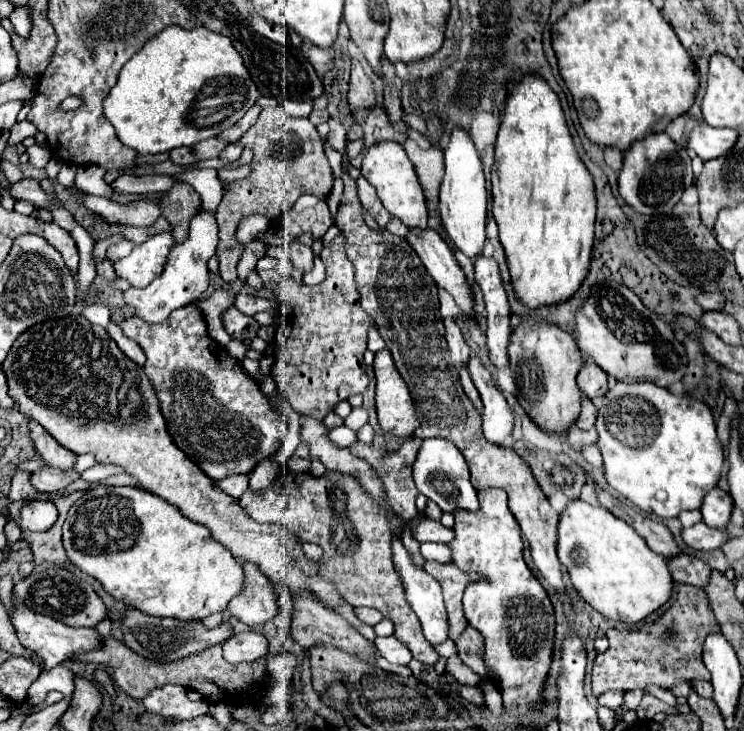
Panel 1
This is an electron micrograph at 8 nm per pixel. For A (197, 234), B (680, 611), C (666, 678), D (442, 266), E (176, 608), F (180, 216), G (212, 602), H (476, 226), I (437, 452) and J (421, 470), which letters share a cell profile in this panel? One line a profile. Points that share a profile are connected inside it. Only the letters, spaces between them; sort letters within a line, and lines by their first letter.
A
B C
D
E G
F
H
I J

